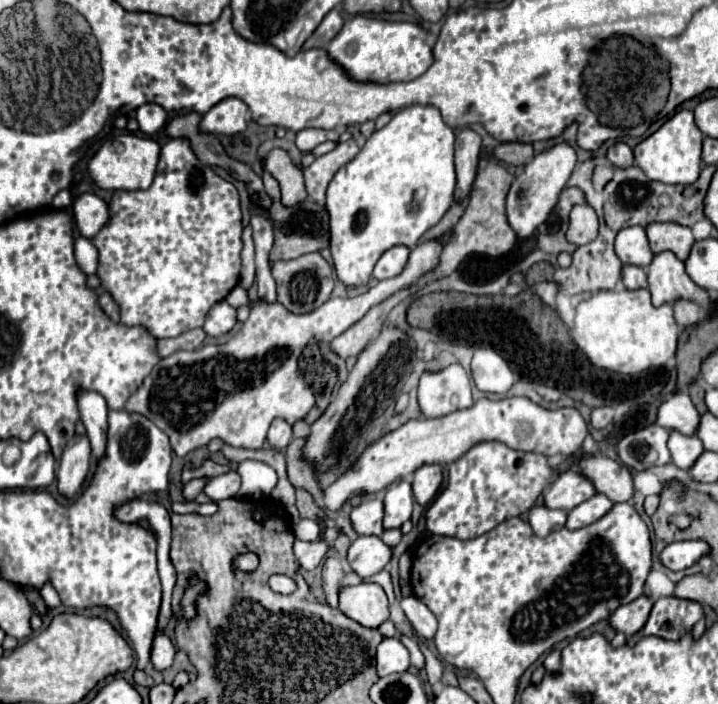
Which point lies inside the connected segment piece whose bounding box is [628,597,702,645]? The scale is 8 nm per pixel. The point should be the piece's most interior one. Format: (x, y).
(671, 617)

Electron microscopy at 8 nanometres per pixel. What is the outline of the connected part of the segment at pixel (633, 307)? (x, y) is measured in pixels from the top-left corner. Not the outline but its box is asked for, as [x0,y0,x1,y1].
[570,289,680,375]

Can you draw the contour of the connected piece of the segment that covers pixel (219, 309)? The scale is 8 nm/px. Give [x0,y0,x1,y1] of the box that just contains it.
[202,301,236,337]

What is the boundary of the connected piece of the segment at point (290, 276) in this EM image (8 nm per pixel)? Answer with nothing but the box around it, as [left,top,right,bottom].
[272,253,334,313]

